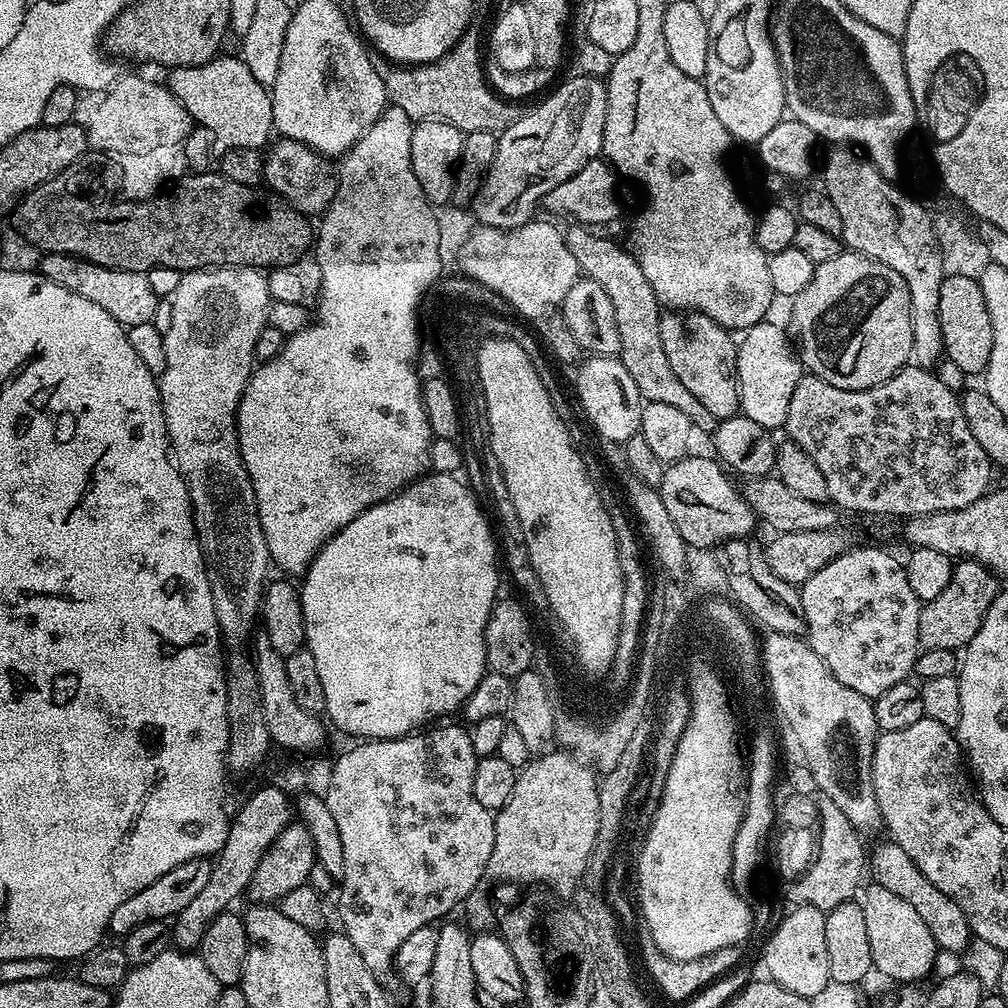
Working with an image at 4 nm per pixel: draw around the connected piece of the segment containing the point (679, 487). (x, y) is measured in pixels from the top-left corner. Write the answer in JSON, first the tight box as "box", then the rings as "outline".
{"box":[658,454,758,549],"outline":[[[689,454],[683,460],[671,461],[658,486],[662,502],[689,549],[711,549],[729,540],[751,537],[752,527],[758,524],[743,491],[732,485],[733,477],[708,456]]]}

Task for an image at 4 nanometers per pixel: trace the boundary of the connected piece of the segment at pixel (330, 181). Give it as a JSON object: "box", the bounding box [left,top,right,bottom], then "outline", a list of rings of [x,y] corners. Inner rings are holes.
{"box":[264,138,337,218],"outline":[[[283,138],[277,139],[277,144],[271,145],[272,153],[267,153],[264,162],[264,184],[280,199],[286,200],[291,208],[296,208],[299,212],[304,213],[309,218],[319,217],[325,213],[334,202],[334,194],[337,186],[337,173],[334,171],[327,159],[321,156],[314,149],[306,147],[304,144],[298,143],[296,140],[286,140]]]}

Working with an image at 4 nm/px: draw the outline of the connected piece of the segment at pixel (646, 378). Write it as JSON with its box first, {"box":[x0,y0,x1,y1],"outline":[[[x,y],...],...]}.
{"box":[564,222,717,434],"outline":[[[576,222],[572,229],[564,232],[566,246],[570,246],[570,254],[580,263],[581,273],[594,278],[602,290],[606,290],[606,298],[614,305],[614,319],[618,321],[618,338],[620,350],[618,359],[630,370],[630,378],[634,378],[634,386],[638,386],[641,397],[647,402],[666,402],[666,406],[675,406],[686,418],[690,418],[693,429],[700,428],[705,434],[711,433],[717,425],[714,414],[678,382],[678,374],[666,359],[666,350],[662,350],[662,334],[660,318],[662,305],[657,300],[650,282],[646,282],[646,274],[642,274],[642,266],[638,266],[635,256],[627,247],[615,244],[615,239],[590,234],[587,226]]]}

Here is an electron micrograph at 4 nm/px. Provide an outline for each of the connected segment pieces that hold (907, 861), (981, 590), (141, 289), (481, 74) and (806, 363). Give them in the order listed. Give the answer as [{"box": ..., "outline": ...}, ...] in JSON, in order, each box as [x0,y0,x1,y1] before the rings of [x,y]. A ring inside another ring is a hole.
[{"box":[870,842,973,954],"outline":[[[891,842],[876,844],[873,848],[871,845],[870,876],[878,886],[886,886],[890,894],[898,894],[898,898],[903,898],[922,917],[922,922],[930,926],[930,934],[934,934],[937,949],[944,951],[945,948],[948,952],[960,954],[968,948],[973,939],[968,915],[960,909],[958,902],[951,900],[948,893],[938,890],[938,886],[934,886],[934,882],[930,882],[930,878],[926,878],[922,870],[918,870],[918,866],[912,861],[910,854],[902,850],[902,846]]]},{"box":[918,559,997,650],"outline":[[[957,559],[950,582],[946,582],[946,590],[942,590],[938,598],[927,601],[920,609],[918,634],[921,649],[963,650],[967,648],[970,638],[978,634],[978,626],[982,626],[982,618],[990,602],[994,602],[997,591],[997,577],[988,571],[985,564],[980,564],[976,560]]]},{"box":[38,252,161,329],"outline":[[[45,252],[39,258],[38,271],[41,276],[50,278],[50,282],[58,282],[58,286],[66,286],[66,290],[74,290],[74,294],[82,294],[82,298],[90,298],[90,302],[102,306],[102,310],[106,310],[106,314],[124,325],[125,329],[152,323],[161,297],[154,294],[144,272],[98,266],[83,260],[81,256],[67,256],[64,252]]]},{"box":[372,34,525,134],"outline":[[[466,34],[445,56],[429,64],[405,66],[386,60],[379,54],[373,55],[372,65],[374,70],[378,70],[378,78],[382,78],[382,82],[386,86],[389,101],[395,107],[406,110],[406,114],[414,122],[422,120],[450,122],[450,126],[459,128],[465,134],[477,132],[478,130],[499,134],[510,126],[514,126],[515,122],[520,121],[524,117],[525,107],[516,102],[509,102],[492,91],[486,79],[485,65],[483,63],[480,65],[480,48],[482,52],[481,37],[479,40],[478,37],[472,35]]]},{"box":[791,250,912,390],"outline":[[[842,250],[838,254],[838,258],[830,258],[830,262],[822,262],[816,266],[814,270],[814,278],[810,278],[810,283],[806,286],[806,290],[802,290],[802,294],[791,297],[792,304],[792,324],[796,327],[796,332],[800,335],[800,344],[798,340],[798,355],[802,361],[803,367],[809,373],[818,378],[822,378],[826,382],[830,382],[830,386],[838,386],[842,390],[866,390],[867,388],[877,388],[882,382],[886,382],[895,372],[900,371],[911,361],[912,358],[912,330],[911,330],[911,304],[910,292],[907,290],[906,279],[901,274],[892,270],[882,262],[876,261],[872,257],[864,256],[860,252],[851,250]],[[843,300],[849,306],[836,306]]]}]

